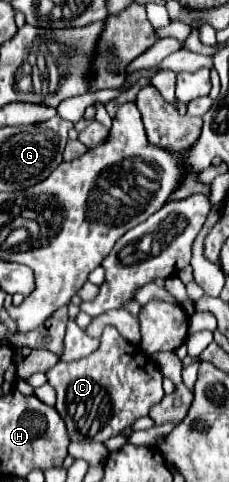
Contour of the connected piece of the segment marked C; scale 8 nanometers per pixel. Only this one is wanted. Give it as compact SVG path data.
M107 325L101 335L101 347L77 361L59 361L47 371L49 385L57 391L55 409L63 417L71 441L99 441L119 435L135 419L149 413L153 403L163 399L163 373L157 363L141 351L141 347L127 343L113 325Z

